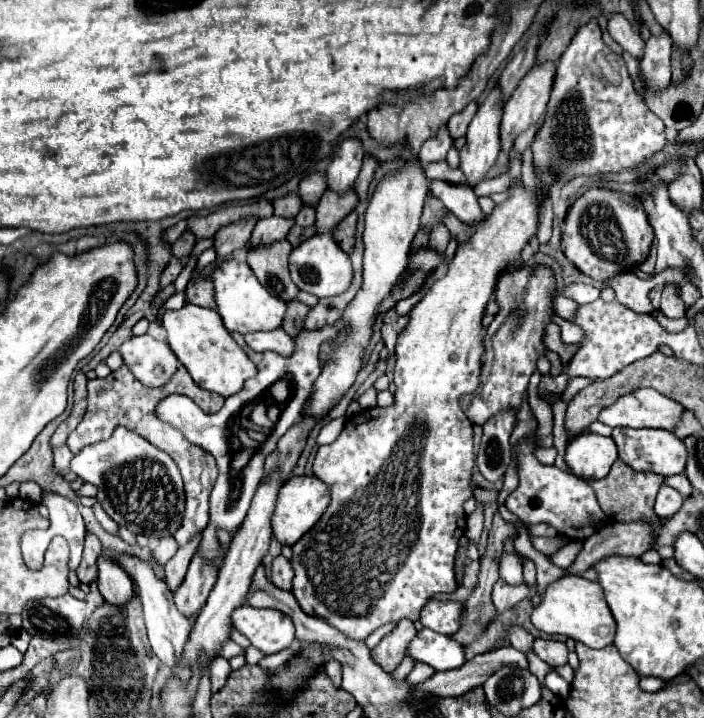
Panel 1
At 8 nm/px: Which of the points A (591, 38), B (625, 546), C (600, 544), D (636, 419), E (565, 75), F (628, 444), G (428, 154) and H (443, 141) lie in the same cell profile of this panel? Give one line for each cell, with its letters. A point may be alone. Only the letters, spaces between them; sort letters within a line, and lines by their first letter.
A E
B C
D
F
G H

